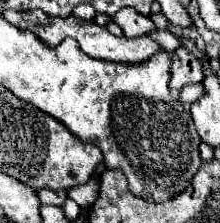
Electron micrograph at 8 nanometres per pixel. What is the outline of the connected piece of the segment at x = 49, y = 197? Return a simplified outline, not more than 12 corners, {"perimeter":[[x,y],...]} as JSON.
{"perimeter":[[40,189],[38,197],[44,205],[62,205],[66,191]]}

